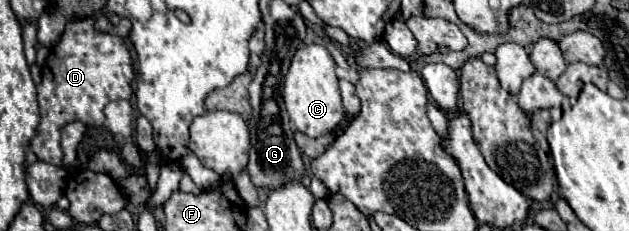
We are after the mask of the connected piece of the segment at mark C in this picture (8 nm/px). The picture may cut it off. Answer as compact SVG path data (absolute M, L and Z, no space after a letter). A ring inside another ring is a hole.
M309 44L295 52L289 66L289 74L285 78L283 100L293 126L311 138L333 132L333 128L345 118L339 94L339 80L335 76L335 62L327 48L319 44Z

